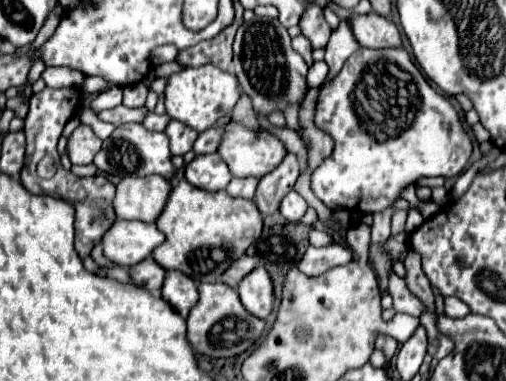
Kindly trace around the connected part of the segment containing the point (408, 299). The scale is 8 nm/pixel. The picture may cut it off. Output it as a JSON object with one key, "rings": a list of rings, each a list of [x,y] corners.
{"rings":[[[390,272],[390,296],[394,298],[396,312],[404,312],[410,316],[420,316],[424,312],[422,302],[418,298],[414,298],[414,294],[410,294],[404,280],[398,278],[394,272]]]}

